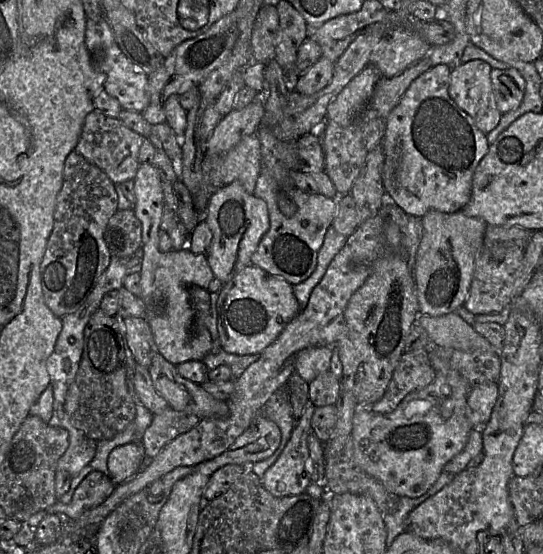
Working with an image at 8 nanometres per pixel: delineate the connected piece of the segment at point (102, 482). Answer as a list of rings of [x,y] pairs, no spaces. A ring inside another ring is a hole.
[[[93,471],[77,487],[70,503],[63,504],[57,500],[52,505],[52,513],[64,513],[70,519],[76,520],[84,512],[104,502],[111,495],[115,486],[109,476]]]

